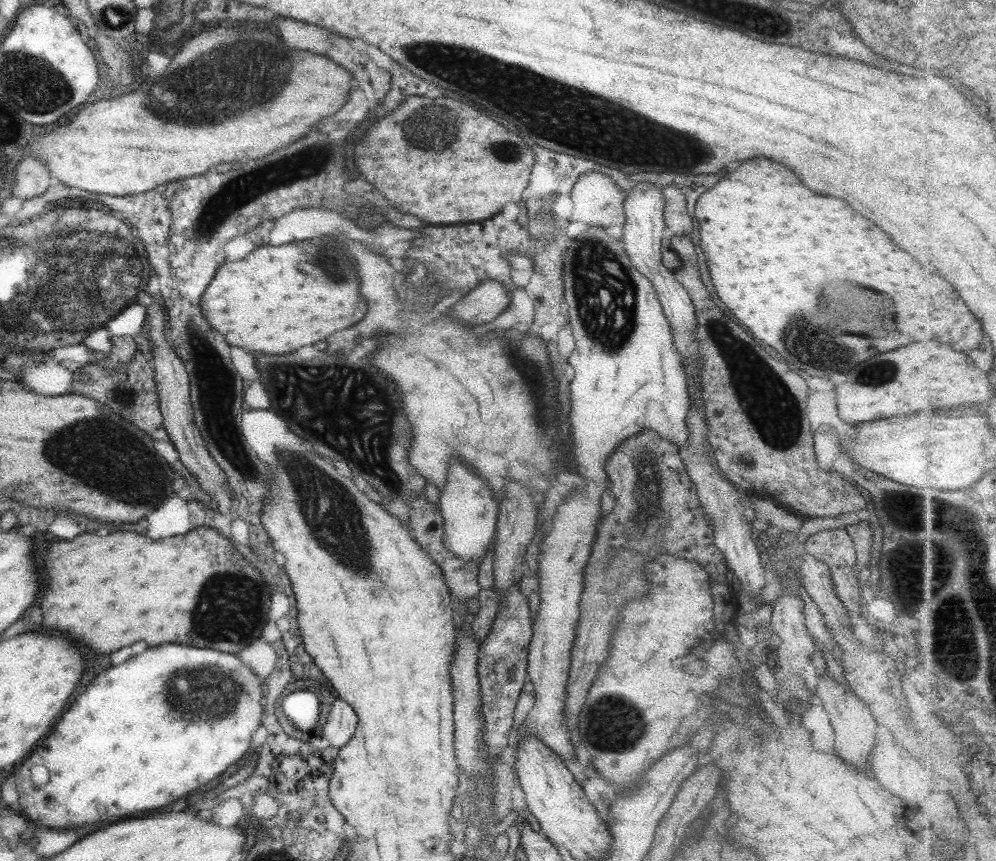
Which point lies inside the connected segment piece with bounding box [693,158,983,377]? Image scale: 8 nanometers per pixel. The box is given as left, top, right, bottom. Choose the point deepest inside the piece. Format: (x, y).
(771, 246)

